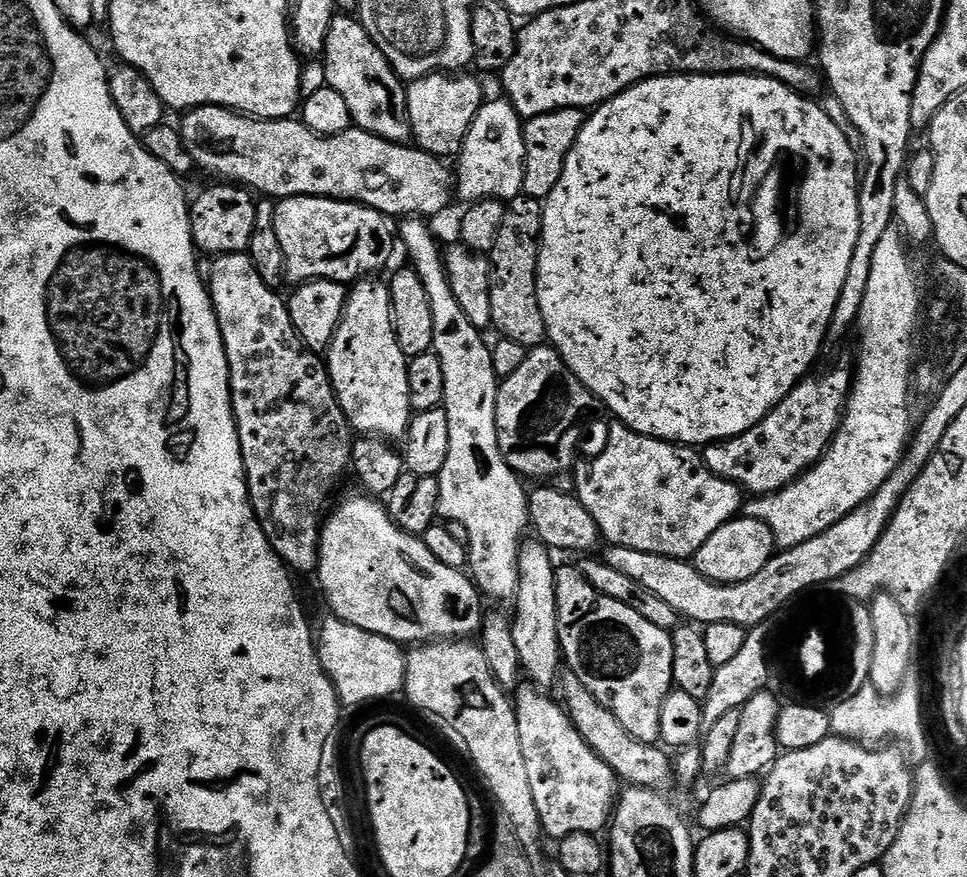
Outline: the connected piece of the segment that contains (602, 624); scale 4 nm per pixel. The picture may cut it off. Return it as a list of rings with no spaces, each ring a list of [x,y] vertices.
[[[576,566],[557,567],[556,597],[560,651],[567,667],[578,670],[582,685],[592,692],[602,707],[613,712],[629,734],[644,744],[656,744],[660,739],[658,714],[662,714],[662,702],[674,688],[672,632],[667,628],[654,626],[654,622],[646,622],[646,618],[642,618],[638,610],[630,610],[630,606],[614,602],[614,598],[606,598],[606,594],[598,594],[598,590],[594,590],[594,586],[586,582],[586,578]]]

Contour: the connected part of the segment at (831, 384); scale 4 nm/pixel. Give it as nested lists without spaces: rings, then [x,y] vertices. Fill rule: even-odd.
[[[832,368],[821,376],[809,375],[800,381],[796,388],[784,399],[758,426],[746,430],[729,440],[719,440],[717,444],[709,444],[703,449],[704,465],[714,474],[734,482],[745,493],[753,497],[769,496],[782,490],[787,484],[793,484],[804,473],[815,466],[824,457],[836,431],[840,428],[840,421],[844,418],[844,407],[848,404],[848,396],[852,393],[854,372],[849,368]]]

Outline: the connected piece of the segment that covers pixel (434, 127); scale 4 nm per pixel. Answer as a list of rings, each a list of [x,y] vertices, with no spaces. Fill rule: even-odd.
[[[433,72],[431,76],[421,76],[407,85],[412,140],[415,147],[431,156],[459,157],[466,142],[466,134],[478,110],[486,103],[483,86],[474,77],[464,75],[468,74]]]

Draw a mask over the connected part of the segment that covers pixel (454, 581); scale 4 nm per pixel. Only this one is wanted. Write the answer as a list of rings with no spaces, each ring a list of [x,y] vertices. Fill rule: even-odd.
[[[367,494],[352,496],[349,500],[344,500],[336,509],[333,507],[327,513],[320,529],[320,566],[318,577],[320,576],[320,588],[324,591],[324,596],[328,599],[331,615],[337,616],[340,620],[350,622],[370,634],[378,634],[382,638],[390,638],[395,644],[401,646],[419,646],[425,642],[435,642],[438,640],[462,640],[472,638],[479,633],[482,623],[482,607],[480,608],[481,593],[471,579],[464,577],[465,573],[459,568],[445,566],[438,562],[430,550],[426,550],[423,539],[418,536],[411,536],[409,532],[403,532],[397,524],[390,518],[387,507],[379,499]]]

